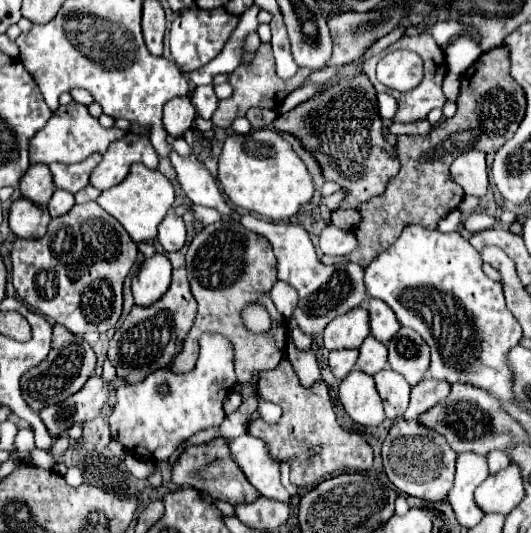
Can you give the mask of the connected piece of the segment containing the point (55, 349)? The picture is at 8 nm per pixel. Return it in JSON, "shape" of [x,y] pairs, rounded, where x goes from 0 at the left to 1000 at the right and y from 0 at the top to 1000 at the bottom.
{"shape":[[[105,608],[102,612],[102,627],[98,627],[98,657],[94,657],[90,672],[79,675],[60,694],[53,694],[41,705],[41,713],[38,713],[41,743],[45,743],[49,758],[60,769],[75,773],[83,762],[113,758],[128,743],[143,739],[162,720],[162,713],[169,709],[169,702],[177,698],[177,690],[181,690],[181,664],[169,653],[169,645],[162,638],[154,638],[151,630],[128,623],[121,612]]]}

